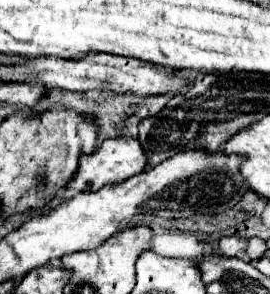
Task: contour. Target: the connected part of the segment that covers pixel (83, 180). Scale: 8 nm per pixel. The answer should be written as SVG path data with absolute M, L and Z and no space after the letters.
M116 137L116 139L106 139L102 141L102 145L86 155L82 153L80 155L80 161L78 161L78 171L74 173L74 177L66 183L66 189L74 189L74 191L100 191L104 185L116 185L116 183L122 183L126 181L128 177L140 173L146 165L146 155L140 147L140 143L136 139L130 139L130 137Z

